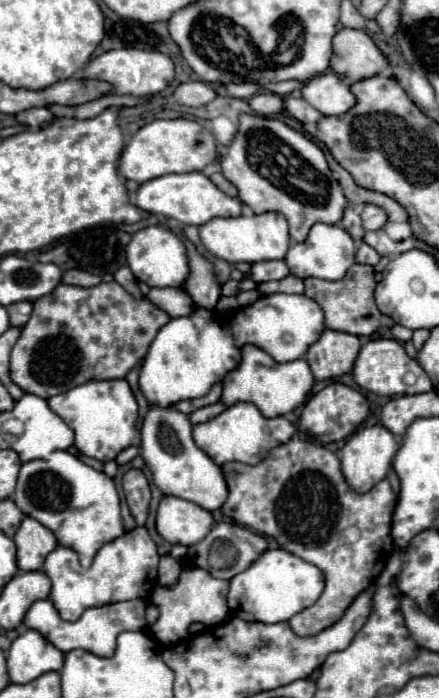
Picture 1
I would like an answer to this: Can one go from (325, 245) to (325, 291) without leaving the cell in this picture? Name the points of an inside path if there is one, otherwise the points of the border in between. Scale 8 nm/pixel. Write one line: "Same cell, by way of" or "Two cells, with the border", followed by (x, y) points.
Two cells, with the border (304, 281), (307, 278), (320, 278), (321, 280), (331, 282), (342, 280), (349, 271), (349, 268), (356, 263)

